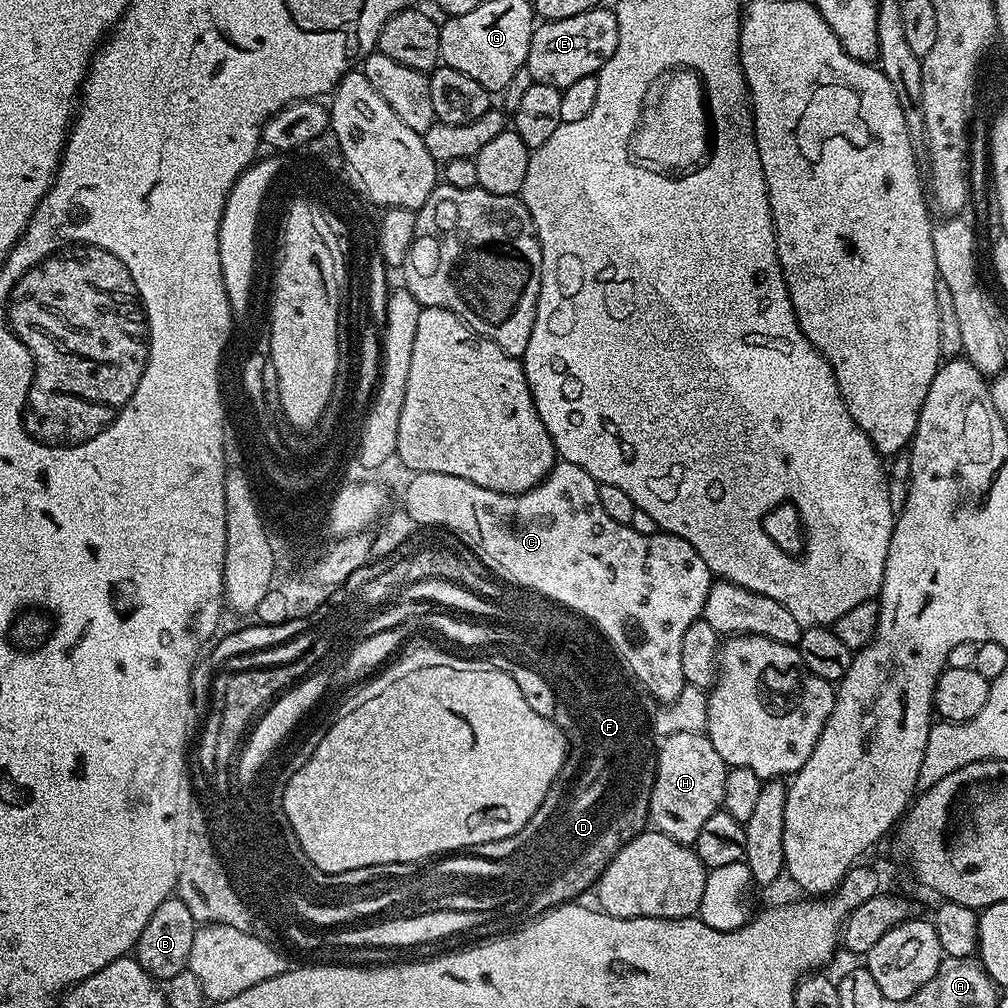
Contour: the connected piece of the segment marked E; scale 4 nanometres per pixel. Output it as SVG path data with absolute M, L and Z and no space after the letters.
M601 6L594 10L586 10L586 14L574 14L574 18L558 18L537 23L532 29L530 54L526 66L535 83L561 89L578 82L578 78L595 76L604 69L616 48L618 48L618 18L611 7Z

